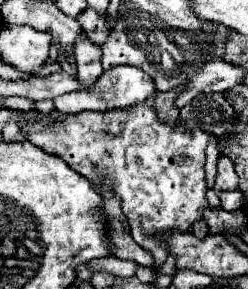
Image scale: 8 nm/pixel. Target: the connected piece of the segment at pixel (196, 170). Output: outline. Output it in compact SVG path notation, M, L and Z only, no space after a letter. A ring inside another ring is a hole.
M151 101L137 103L125 109L111 111L81 111L77 115L63 115L57 119L49 119L47 115L41 121L29 123L21 127L25 139L37 145L39 149L61 157L73 171L87 177L95 187L101 185L103 179L113 181L113 193L121 197L121 209L127 217L131 235L137 245L147 249L153 255L153 267L159 269L169 251L165 243L157 243L153 239L159 231L191 231L195 221L203 219L203 209L207 205L207 183L205 183L205 147L209 143L209 133L203 129L185 129L185 125L165 125L155 117L155 109Z

